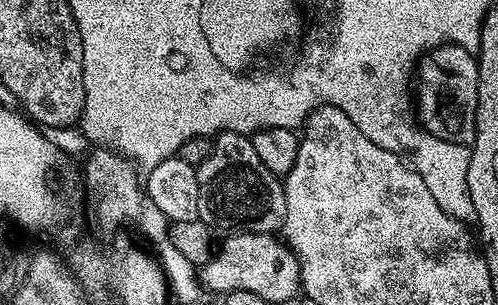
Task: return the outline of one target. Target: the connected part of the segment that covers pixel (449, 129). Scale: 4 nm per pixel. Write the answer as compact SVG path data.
M444 41L441 47L424 51L419 56L414 71L414 111L421 128L425 132L429 131L433 140L441 139L471 148L476 139L479 80L480 65L477 56L451 41Z

